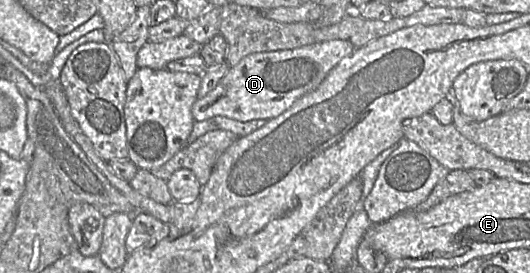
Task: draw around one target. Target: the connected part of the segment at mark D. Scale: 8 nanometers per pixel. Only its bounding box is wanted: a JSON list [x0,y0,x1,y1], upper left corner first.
[192,40,356,122]

